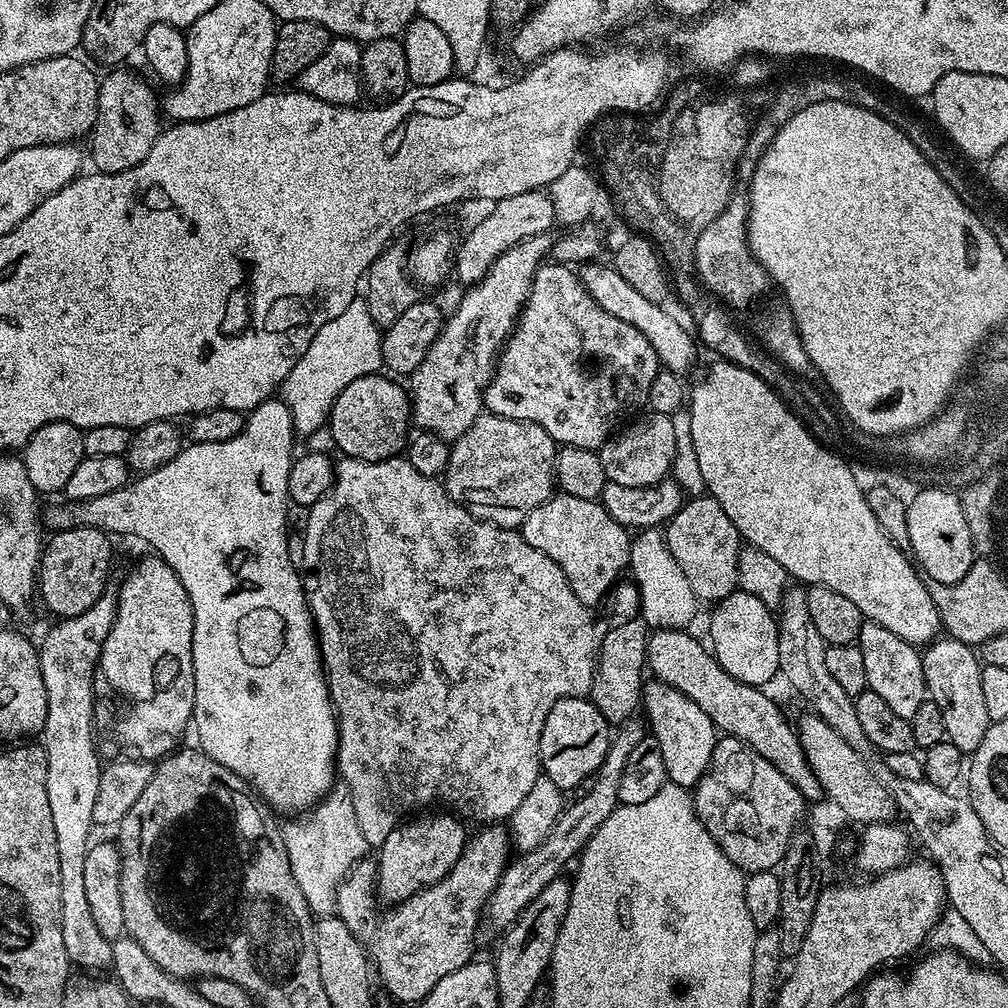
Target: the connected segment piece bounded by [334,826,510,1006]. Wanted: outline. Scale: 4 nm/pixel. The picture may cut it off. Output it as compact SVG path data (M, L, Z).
M484 826L476 837L467 841L457 864L445 874L440 881L434 882L428 888L416 892L400 904L389 907L385 916L376 921L376 906L378 900L375 887L369 880L356 880L354 876L345 877L343 883L334 894L334 908L340 920L346 922L352 933L366 947L369 957L374 961L374 968L380 971L380 980L384 988L396 1000L404 1004L419 1005L421 1000L446 978L446 974L454 974L462 966L466 966L473 959L472 951L476 948L476 931L482 928L484 907L488 905L490 894L498 886L500 875L510 863L508 848L510 849L510 832L504 826Z

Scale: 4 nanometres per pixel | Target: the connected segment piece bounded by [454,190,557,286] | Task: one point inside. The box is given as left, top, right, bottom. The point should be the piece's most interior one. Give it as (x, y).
(511, 220)

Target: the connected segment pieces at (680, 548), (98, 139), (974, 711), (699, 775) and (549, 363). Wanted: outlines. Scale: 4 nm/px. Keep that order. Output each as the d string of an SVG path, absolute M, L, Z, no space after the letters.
M693 495L667 522L663 533L670 554L674 554L674 562L682 566L682 574L690 581L690 590L694 590L697 601L719 602L737 591L738 554L742 541L734 522L726 518L726 510L718 506L714 497Z
M120 66L108 77L99 81L98 114L92 127L92 165L97 172L118 174L130 170L150 154L154 142L162 131L162 104L156 100L156 92L140 76L127 72L127 67Z
M937 638L923 649L924 677L928 695L942 710L942 722L946 722L944 735L958 750L971 754L982 746L990 723L986 714L986 698L982 695L982 661L973 645L963 644L951 638Z
M655 678L643 685L642 712L645 712L643 715L650 735L662 749L669 781L689 790L695 789L696 783L704 777L705 770L710 766L714 754L718 739L718 729L714 722L710 722L701 708L695 702L690 702L686 694L682 694L682 690L674 690L674 686Z
M548 262L536 271L520 319L496 361L496 370L484 391L484 408L494 416L542 426L557 445L596 450L617 431L619 420L627 421L632 418L627 416L647 405L650 382L654 382L654 374L661 367L654 346L630 322L606 314L580 285L580 277L571 267Z

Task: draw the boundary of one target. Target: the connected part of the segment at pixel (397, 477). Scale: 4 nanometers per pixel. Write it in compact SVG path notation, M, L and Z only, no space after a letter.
M351 458L341 459L335 465L335 479L332 486L324 496L318 499L310 507L310 524L302 533L305 540L305 554L303 555L302 579L304 581L304 593L308 599L308 609L312 611L312 620L316 623L316 639L320 642L320 661L324 664L324 677L328 683L328 697L332 700L332 706L336 709L336 730L338 733L338 743L336 745L336 766L339 779L343 787L347 788L352 805L354 806L354 818L358 818L358 827L362 829L362 838L366 838L369 846L379 846L386 842L387 835L394 831L397 825L405 819L407 812L412 812L415 808L424 808L427 804L445 804L445 809L451 810L457 817L468 820L484 820L480 822L504 822L522 806L522 798L530 794L530 789L534 787L534 782L542 775L540 766L540 743L542 742L542 726L546 726L546 714L554 710L554 702L562 698L587 697L595 680L597 669L598 632L596 634L596 624L592 621L589 605L583 604L570 590L570 582L566 582L566 574L542 550L534 550L530 542L517 529L499 528L497 524L488 524L485 520L480 520L474 514L470 514L444 488L443 483L437 477L418 474L414 466L410 466L407 458L393 458L391 460L354 460Z

